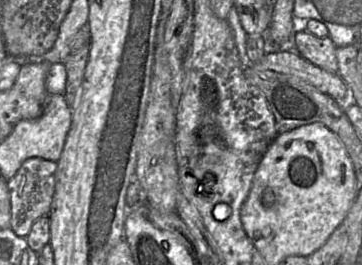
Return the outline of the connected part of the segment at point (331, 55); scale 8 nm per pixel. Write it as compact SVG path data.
M296 31L292 37L294 50L311 64L337 74L337 46L327 37L317 37L306 31Z

